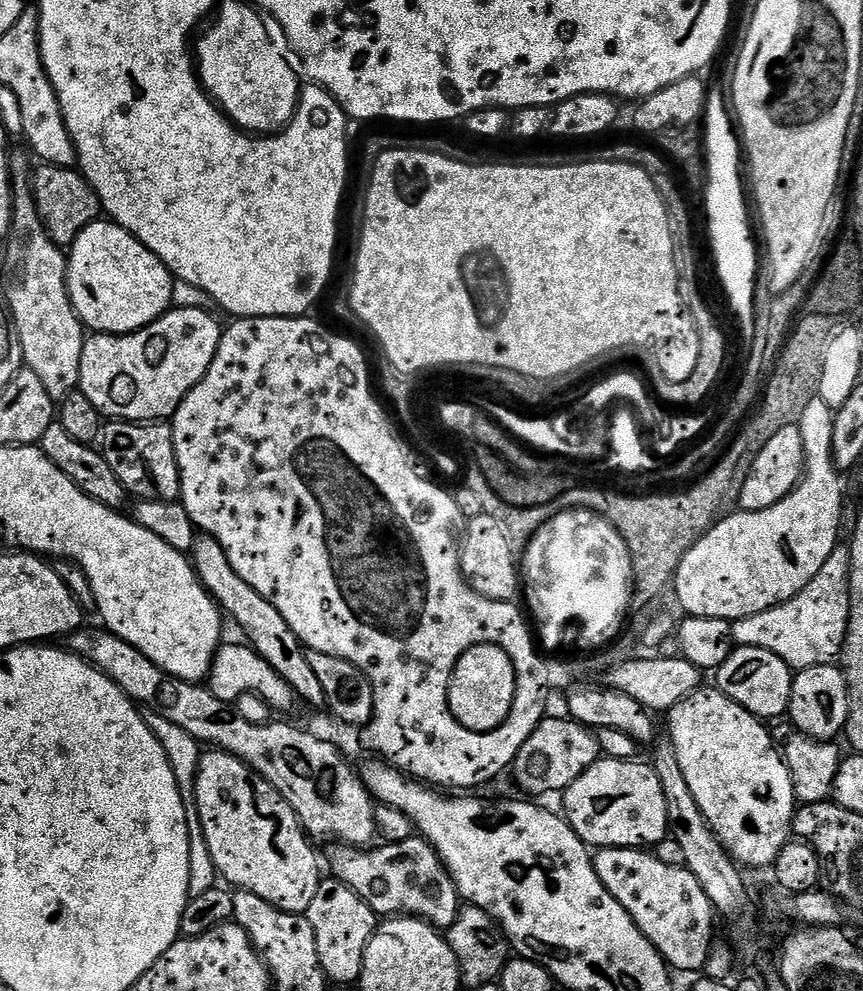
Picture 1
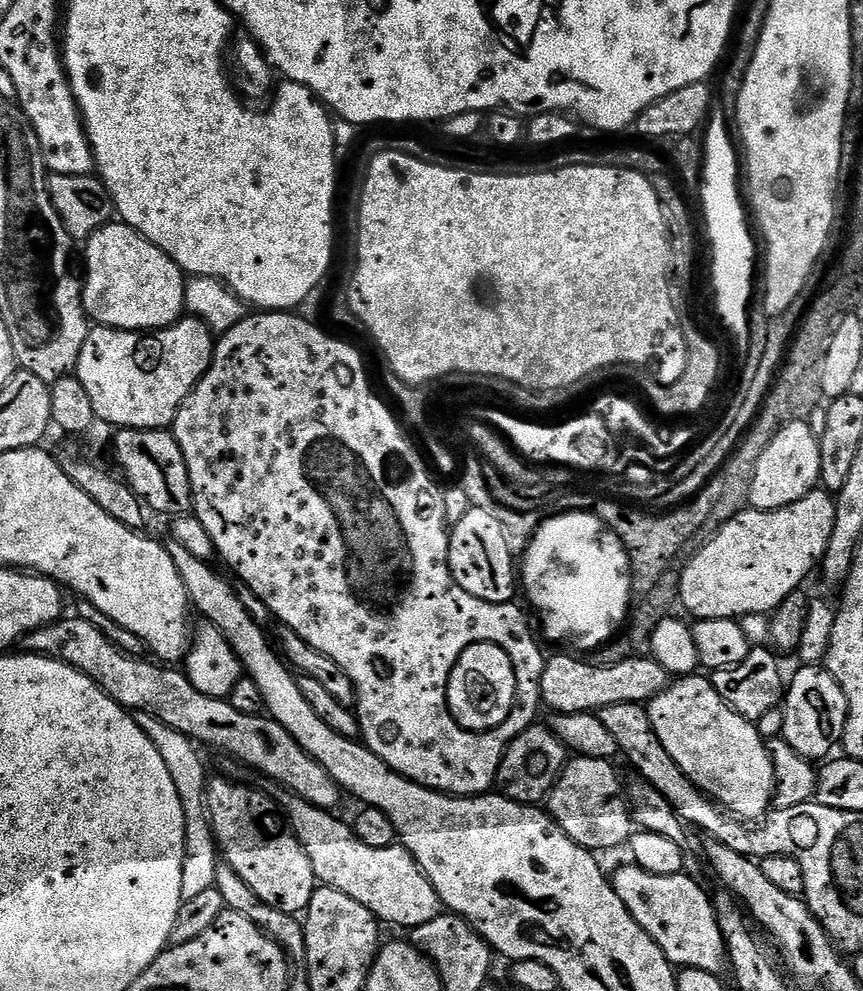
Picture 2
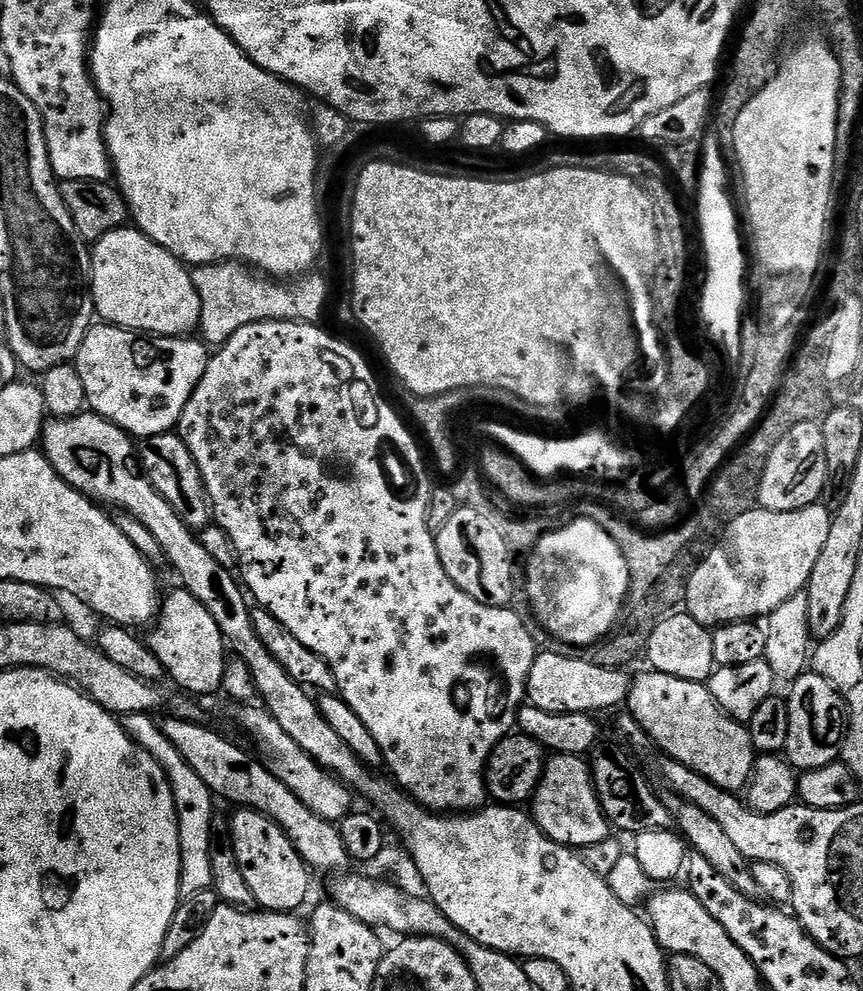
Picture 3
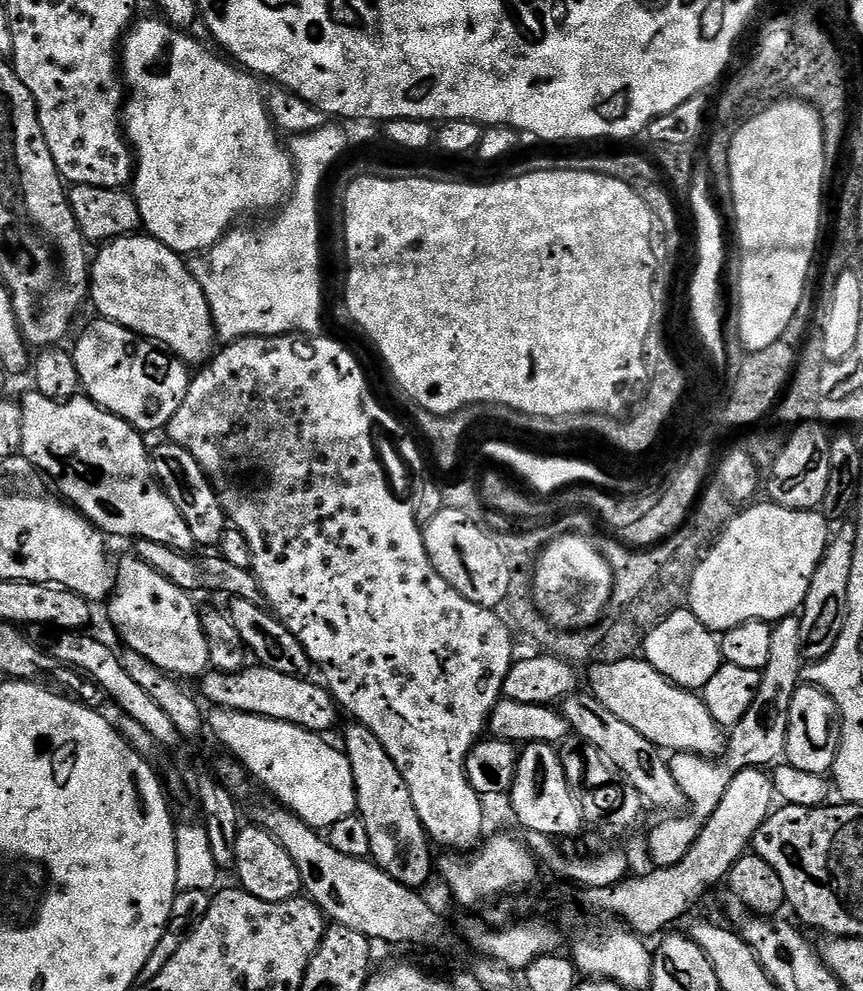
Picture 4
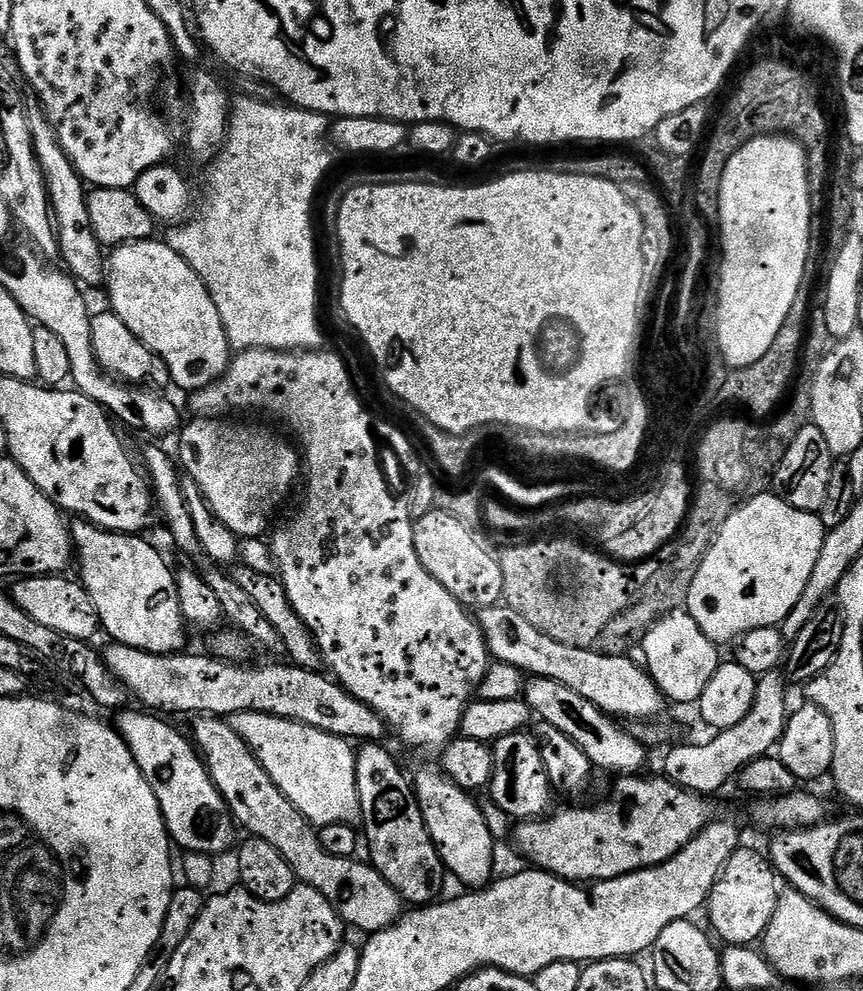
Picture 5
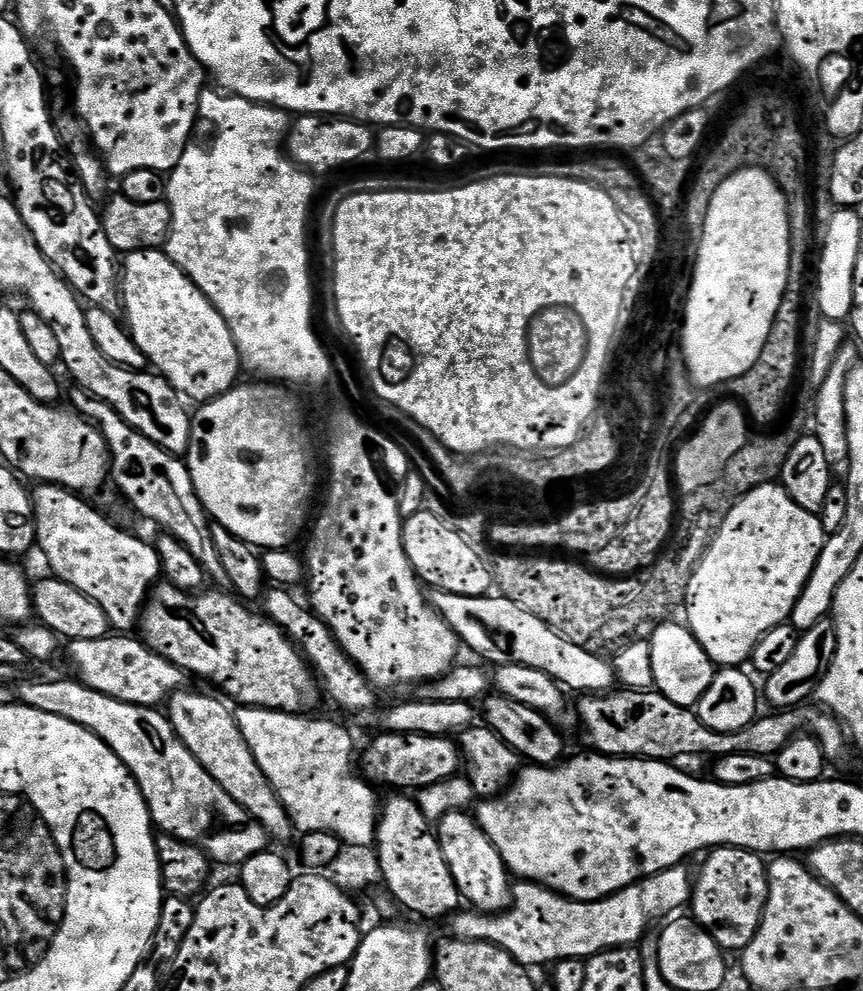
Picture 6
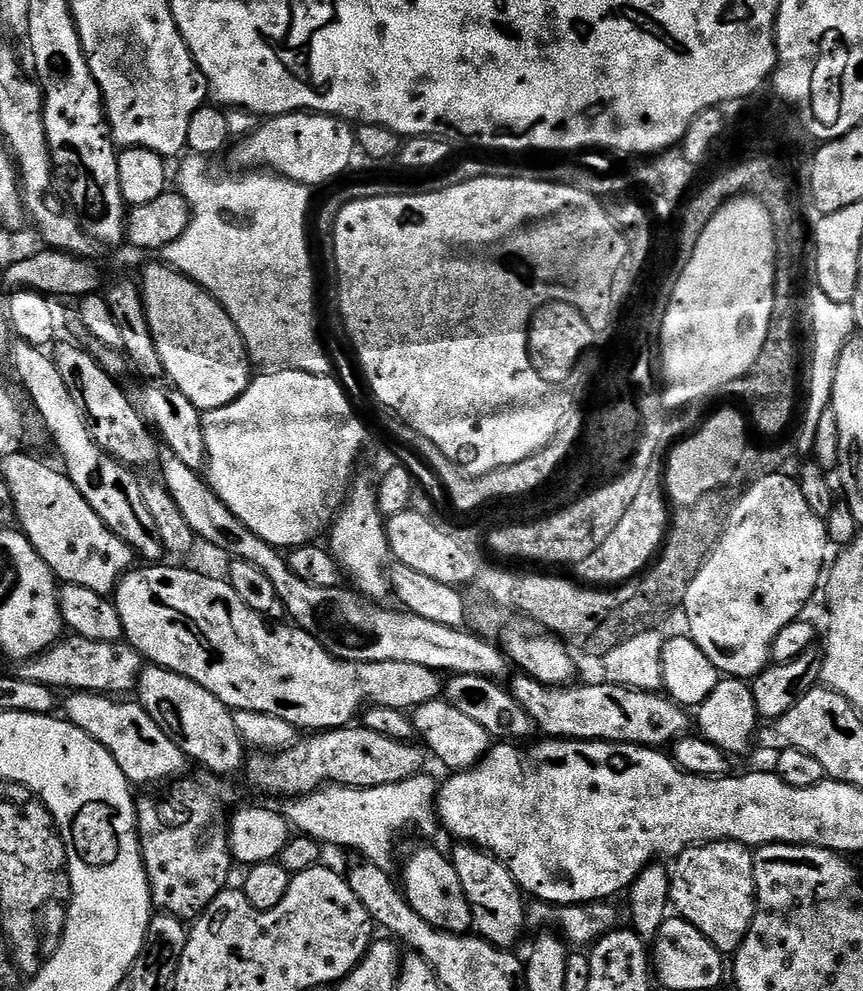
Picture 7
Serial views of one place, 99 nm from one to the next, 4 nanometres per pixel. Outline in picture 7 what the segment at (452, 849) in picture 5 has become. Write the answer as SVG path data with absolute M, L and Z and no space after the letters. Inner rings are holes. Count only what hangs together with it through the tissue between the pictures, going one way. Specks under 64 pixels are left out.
M460 842L455 846L457 848L450 852L450 859L454 870L458 870L458 879L462 882L466 902L470 902L475 935L496 948L511 949L516 946L512 944L519 942L520 935L526 929L525 893L520 891L510 870L506 870L501 860L495 860L489 852L475 848L473 844Z

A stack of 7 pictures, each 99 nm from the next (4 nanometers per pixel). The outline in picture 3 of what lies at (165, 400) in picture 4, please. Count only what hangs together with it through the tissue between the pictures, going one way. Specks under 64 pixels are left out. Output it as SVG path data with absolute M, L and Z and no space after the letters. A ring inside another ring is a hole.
M100 322L89 328L82 346L76 352L74 363L78 374L82 374L82 386L86 386L87 407L95 415L117 424L129 436L147 438L171 432L179 425L182 410L186 410L186 402L190 402L190 394L194 394L202 374L206 374L209 359L210 348L203 339L153 336Z

